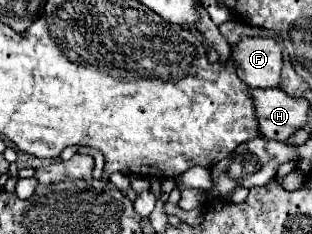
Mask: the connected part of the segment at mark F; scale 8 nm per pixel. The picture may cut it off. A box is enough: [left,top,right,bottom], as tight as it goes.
[231,38,281,88]

